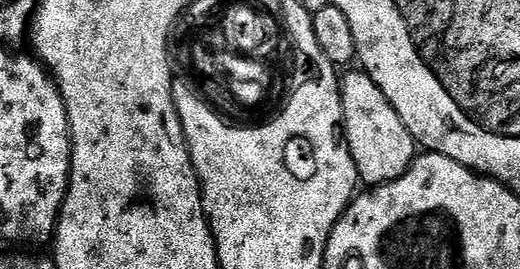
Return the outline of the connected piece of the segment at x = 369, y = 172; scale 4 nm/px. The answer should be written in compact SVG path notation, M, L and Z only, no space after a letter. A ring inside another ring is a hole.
M363 70L355 71L349 71L347 73L349 76L345 75L340 82L340 97L342 98L342 110L344 111L344 123L342 125L344 140L347 142L350 154L354 158L354 166L360 175L360 184L364 186L388 184L402 174L406 174L406 170L418 155L418 145L415 138L410 134L410 130L406 130L402 118L398 118L394 106L390 106L386 94L382 94L382 90L378 90L374 78L370 78L367 72Z

